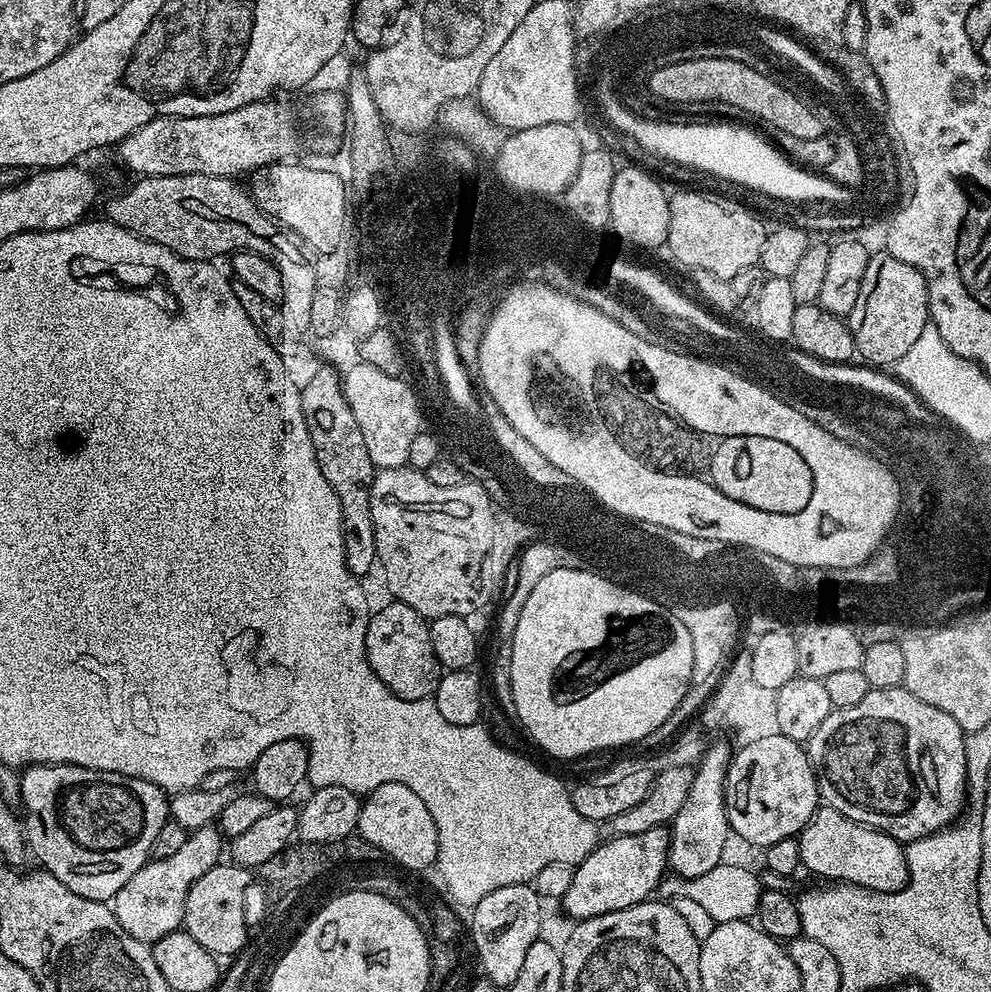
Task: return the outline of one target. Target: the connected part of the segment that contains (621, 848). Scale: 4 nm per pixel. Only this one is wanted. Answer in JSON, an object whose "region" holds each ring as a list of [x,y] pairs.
{"region":[[[663,827],[597,843],[594,851],[576,865],[574,882],[570,882],[570,890],[566,890],[562,901],[565,914],[579,922],[614,910],[626,910],[649,899],[669,871],[669,839],[669,829]]]}

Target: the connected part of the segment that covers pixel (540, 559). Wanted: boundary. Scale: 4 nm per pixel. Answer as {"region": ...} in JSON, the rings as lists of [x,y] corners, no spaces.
{"region":[[[540,538],[531,541],[523,547],[519,553],[518,559],[514,564],[514,572],[516,568],[516,585],[512,588],[512,593],[508,596],[508,601],[500,608],[500,621],[496,624],[496,653],[492,656],[492,688],[496,691],[496,700],[502,707],[508,711],[508,714],[515,713],[514,694],[512,693],[512,683],[510,682],[510,662],[512,661],[512,639],[514,638],[514,626],[518,626],[518,614],[522,614],[522,606],[526,606],[526,598],[530,598],[530,590],[534,590],[534,586],[538,586],[538,582],[542,582],[542,578],[546,578],[546,574],[550,574],[553,570],[562,570],[563,568],[574,567],[574,556],[572,556],[572,548],[565,544],[565,541],[559,540],[540,540]]]}

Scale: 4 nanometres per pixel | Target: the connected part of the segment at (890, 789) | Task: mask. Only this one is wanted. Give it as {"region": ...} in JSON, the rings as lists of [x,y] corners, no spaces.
{"region":[[[903,686],[873,688],[866,694],[866,698],[862,698],[862,702],[858,702],[855,706],[835,709],[830,714],[830,718],[826,718],[826,722],[822,722],[822,726],[818,726],[818,730],[814,730],[814,734],[806,742],[806,751],[812,763],[812,769],[816,771],[816,784],[820,788],[821,801],[827,807],[846,814],[846,818],[859,824],[865,824],[867,828],[877,828],[879,832],[884,832],[895,840],[911,842],[940,832],[963,813],[968,795],[965,735],[966,733],[958,726],[958,722],[954,722],[954,718],[950,718],[950,714],[942,714],[942,710],[938,710],[938,706],[930,706],[930,702],[922,702],[922,698],[914,698],[914,694],[907,692]]]}

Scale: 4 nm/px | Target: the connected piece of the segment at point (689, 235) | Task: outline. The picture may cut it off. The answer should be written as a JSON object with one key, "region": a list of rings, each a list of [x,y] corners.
{"region":[[[676,190],[668,198],[670,222],[666,248],[688,270],[710,270],[723,280],[732,280],[739,271],[760,263],[765,221],[751,208],[724,196],[709,196],[695,190]]]}

